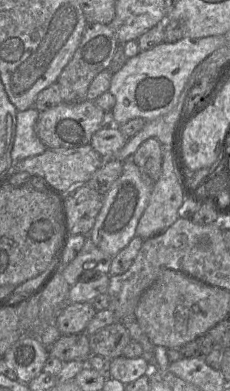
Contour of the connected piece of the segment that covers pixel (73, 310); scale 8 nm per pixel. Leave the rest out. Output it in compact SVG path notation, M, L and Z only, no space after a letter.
M90 302L65 304L55 318L55 325L62 335L82 333L96 312Z

